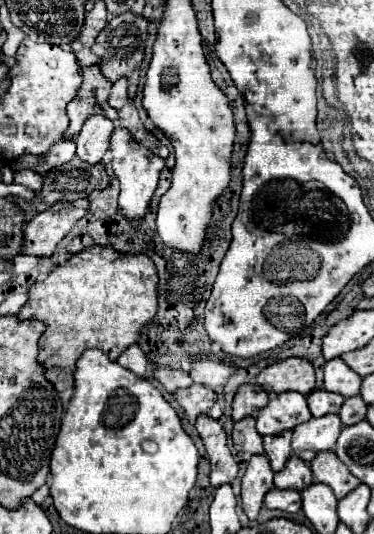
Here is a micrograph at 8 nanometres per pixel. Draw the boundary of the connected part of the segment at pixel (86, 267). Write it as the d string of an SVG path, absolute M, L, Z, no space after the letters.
M91 246L71 256L63 266L57 266L43 282L29 288L29 298L17 314L19 320L41 320L47 328L39 340L39 364L45 368L45 378L57 392L73 388L73 372L77 358L87 348L103 350L111 360L117 360L125 348L135 344L141 328L153 320L157 312L157 272L147 254L119 254L111 246Z

